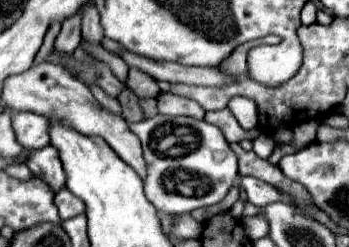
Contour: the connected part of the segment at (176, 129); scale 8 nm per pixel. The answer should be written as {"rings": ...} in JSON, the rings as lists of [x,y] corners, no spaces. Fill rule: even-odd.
{"rings":[[[160,114],[128,126],[142,142],[146,160],[146,198],[164,214],[176,216],[196,208],[214,206],[224,200],[238,178],[238,160],[234,152],[222,132],[204,120]]]}

